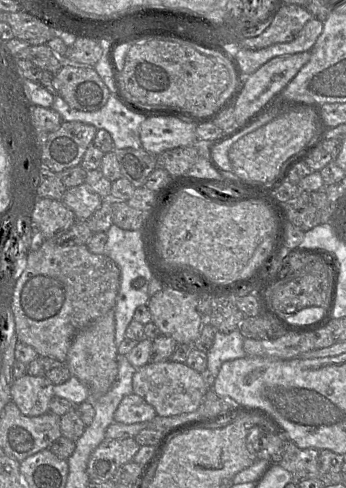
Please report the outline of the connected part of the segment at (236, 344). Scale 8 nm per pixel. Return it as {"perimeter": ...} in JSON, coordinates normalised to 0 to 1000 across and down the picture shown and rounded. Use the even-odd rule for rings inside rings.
{"perimeter":[[[694,678],[665,682],[627,680],[618,703],[598,723],[598,756],[613,770],[627,770],[645,744],[714,730],[705,717],[705,691]]]}

